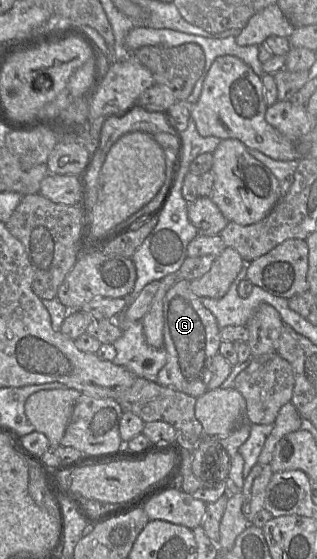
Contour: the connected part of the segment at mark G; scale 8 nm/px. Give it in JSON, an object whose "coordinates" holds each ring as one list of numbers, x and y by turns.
{"coordinates":[[178,280,164,297,163,335,167,362,158,372,156,382,197,398,207,391,209,367,222,341,215,316,191,292,189,284,190,281]]}

